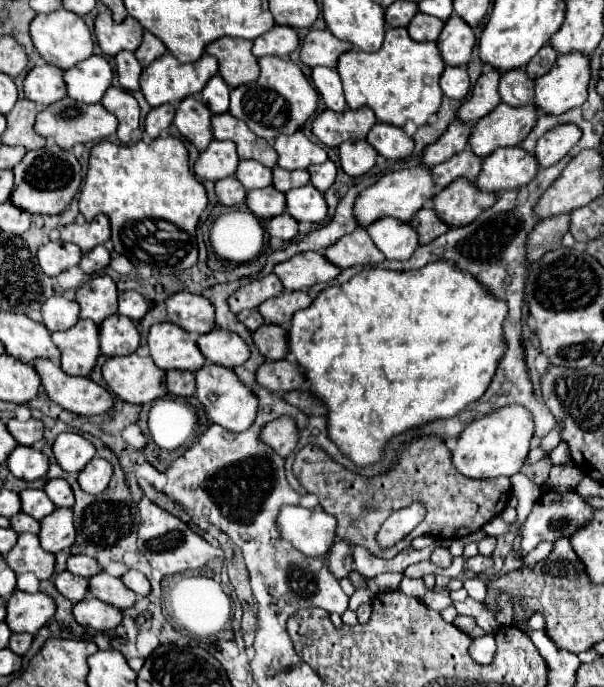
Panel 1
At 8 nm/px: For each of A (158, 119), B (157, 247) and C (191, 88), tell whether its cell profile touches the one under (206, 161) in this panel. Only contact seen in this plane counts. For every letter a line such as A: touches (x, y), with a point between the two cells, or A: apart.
A: apart
B: touches (195, 175)
C: apart

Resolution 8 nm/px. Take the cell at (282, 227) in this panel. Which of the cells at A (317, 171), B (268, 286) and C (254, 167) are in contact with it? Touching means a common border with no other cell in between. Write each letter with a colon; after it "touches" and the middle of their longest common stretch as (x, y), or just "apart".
A: apart
B: apart
C: apart

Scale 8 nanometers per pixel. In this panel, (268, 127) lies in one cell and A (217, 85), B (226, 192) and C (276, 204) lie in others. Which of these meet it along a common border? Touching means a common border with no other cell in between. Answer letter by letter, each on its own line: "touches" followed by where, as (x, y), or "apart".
A: touches (229, 100)
B: apart
C: apart

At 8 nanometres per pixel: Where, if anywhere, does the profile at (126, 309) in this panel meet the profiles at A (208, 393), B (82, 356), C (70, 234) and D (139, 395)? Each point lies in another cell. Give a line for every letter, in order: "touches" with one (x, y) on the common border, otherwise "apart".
A: apart
B: apart
C: apart
D: apart

